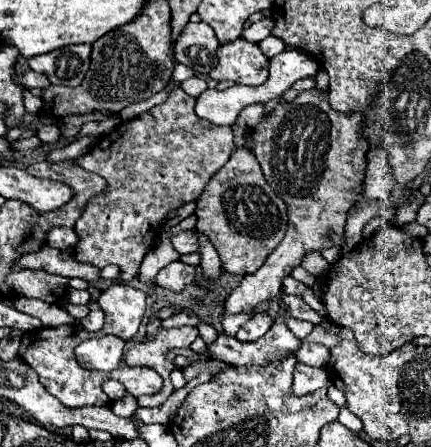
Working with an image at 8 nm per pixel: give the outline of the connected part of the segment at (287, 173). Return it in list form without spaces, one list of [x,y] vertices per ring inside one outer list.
[[[304,90],[296,100],[292,102],[278,102],[278,106],[256,124],[256,128],[246,132],[246,144],[256,156],[256,160],[262,166],[266,182],[272,186],[276,196],[280,196],[288,206],[288,230],[282,242],[272,250],[272,254],[266,258],[264,266],[252,274],[244,276],[240,286],[228,296],[224,306],[224,316],[238,314],[238,312],[250,312],[258,302],[264,302],[268,298],[274,298],[282,292],[282,280],[288,276],[296,266],[302,264],[304,256],[308,252],[320,252],[324,248],[342,248],[346,244],[344,238],[344,226],[346,226],[346,214],[356,204],[356,198],[362,190],[364,180],[364,168],[366,168],[366,152],[368,142],[362,138],[362,124],[364,118],[360,112],[352,114],[340,114],[330,108],[328,102],[328,90]]]

